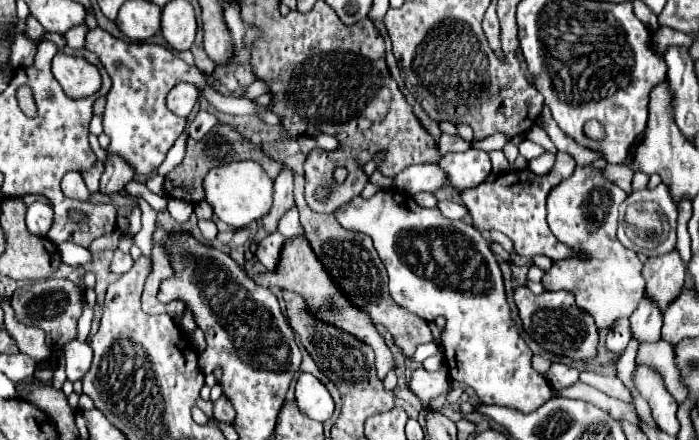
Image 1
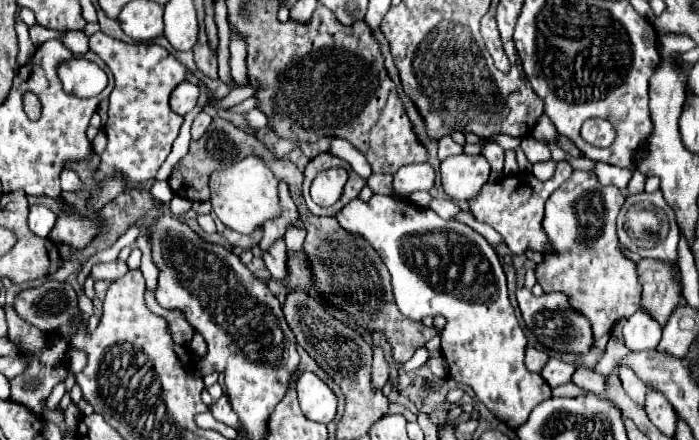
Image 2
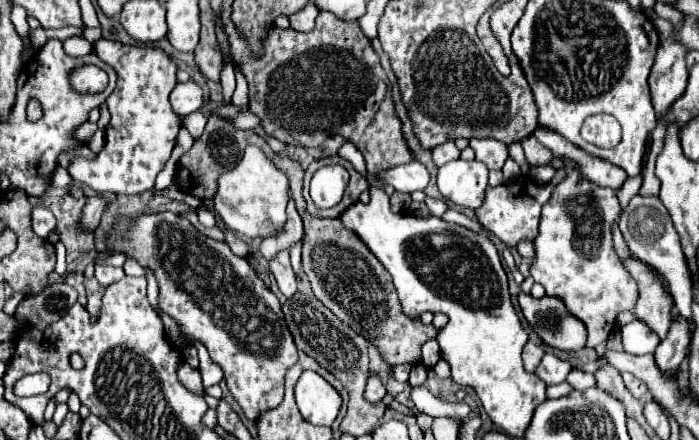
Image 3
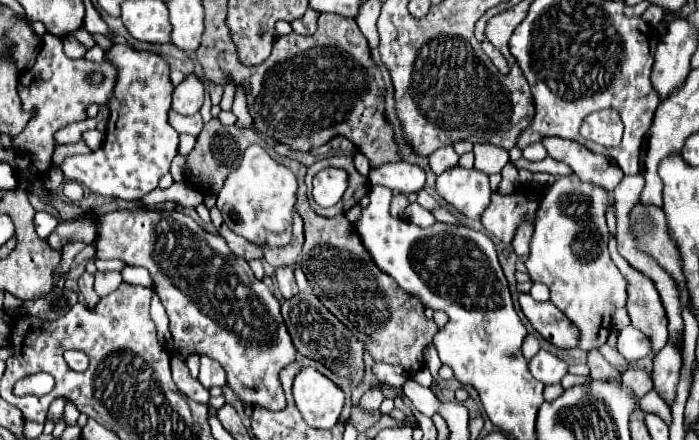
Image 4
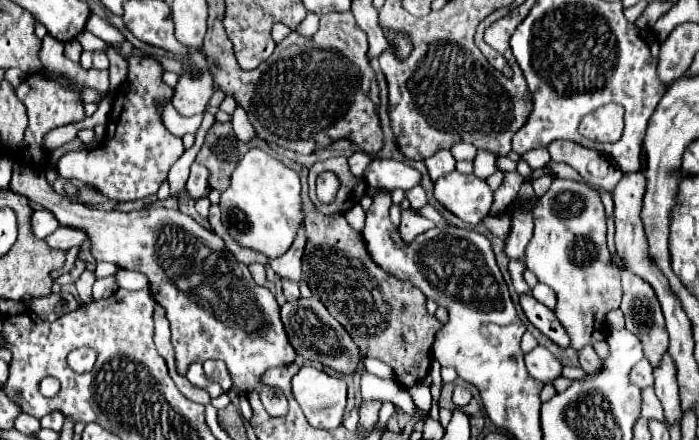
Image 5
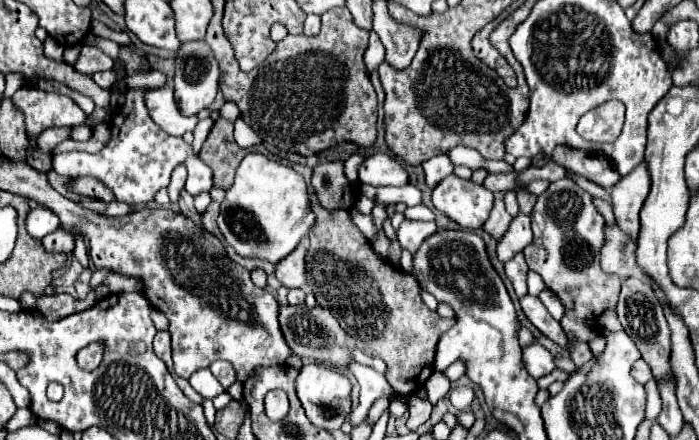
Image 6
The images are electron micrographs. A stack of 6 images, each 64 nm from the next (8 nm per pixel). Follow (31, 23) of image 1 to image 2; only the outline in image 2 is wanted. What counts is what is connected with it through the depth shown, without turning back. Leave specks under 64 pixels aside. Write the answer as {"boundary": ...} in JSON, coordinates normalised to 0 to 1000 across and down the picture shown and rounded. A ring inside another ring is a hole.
{"boundary":[[[57,55],[43,59],[43,86],[46,86],[49,105],[57,105],[57,100],[63,100],[63,95],[66,95],[66,91],[72,91],[72,86],[89,86],[89,82],[92,82],[92,73],[66,68],[66,64],[63,64],[63,59],[57,59]]]}

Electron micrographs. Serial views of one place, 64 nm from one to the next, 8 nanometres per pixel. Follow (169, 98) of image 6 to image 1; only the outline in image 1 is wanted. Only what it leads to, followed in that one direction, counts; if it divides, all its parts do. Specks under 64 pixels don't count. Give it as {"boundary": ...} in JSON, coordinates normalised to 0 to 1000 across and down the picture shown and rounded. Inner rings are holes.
{"boundary":[[[286,250],[286,255],[280,259],[280,268],[275,273],[269,305],[272,305],[272,314],[278,314],[278,318],[289,318],[312,277],[315,277],[315,273],[312,273],[303,255]]]}

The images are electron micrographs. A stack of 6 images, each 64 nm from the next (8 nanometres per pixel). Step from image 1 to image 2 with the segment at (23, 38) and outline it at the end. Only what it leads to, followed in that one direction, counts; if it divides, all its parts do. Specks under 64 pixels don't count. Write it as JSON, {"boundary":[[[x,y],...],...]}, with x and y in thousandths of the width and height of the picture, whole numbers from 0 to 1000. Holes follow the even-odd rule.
{"boundary":[[[23,41],[23,77],[26,77],[26,132],[23,132],[23,141],[29,150],[34,150],[46,136],[52,105],[46,100],[46,91],[40,82],[40,59],[29,41]]]}

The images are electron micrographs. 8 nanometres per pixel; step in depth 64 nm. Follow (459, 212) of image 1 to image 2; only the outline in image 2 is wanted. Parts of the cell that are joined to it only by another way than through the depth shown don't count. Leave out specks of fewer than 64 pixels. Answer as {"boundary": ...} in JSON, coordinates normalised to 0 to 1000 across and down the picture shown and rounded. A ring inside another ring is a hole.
{"boundary":[[[618,455],[618,464],[615,464],[615,473],[621,477],[621,482],[627,482],[632,495],[638,495],[638,500],[644,500],[644,495],[652,495],[661,477],[658,477],[658,468],[655,464],[649,464],[647,455]]]}

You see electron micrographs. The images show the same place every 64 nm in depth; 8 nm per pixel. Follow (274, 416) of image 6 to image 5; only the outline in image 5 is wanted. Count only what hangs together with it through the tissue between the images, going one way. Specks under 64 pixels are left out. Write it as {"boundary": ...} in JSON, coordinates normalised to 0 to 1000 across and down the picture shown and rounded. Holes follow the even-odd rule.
{"boundary":[[[20,373],[17,391],[17,414],[14,432],[34,441],[40,455],[57,464],[60,473],[72,477],[86,509],[114,518],[126,527],[129,536],[129,559],[134,586],[143,595],[160,595],[172,609],[180,614],[197,614],[206,618],[215,636],[215,664],[226,691],[237,700],[237,718],[243,727],[243,750],[246,750],[246,786],[252,800],[252,836],[258,850],[266,850],[269,827],[275,823],[292,823],[300,814],[312,814],[323,823],[329,859],[335,882],[343,886],[343,895],[355,895],[366,886],[372,895],[372,909],[381,927],[381,936],[389,936],[389,945],[401,945],[412,936],[412,914],[403,886],[398,882],[383,882],[383,873],[372,873],[372,855],[383,836],[398,836],[406,827],[421,823],[423,795],[418,791],[403,727],[401,727],[401,695],[392,677],[392,668],[369,650],[352,600],[340,595],[320,559],[320,545],[309,536],[306,527],[289,518],[280,500],[272,491],[260,486],[258,477],[237,477],[237,473],[203,473],[203,477],[189,477],[189,482],[149,482],[140,473],[126,473],[109,455],[100,455],[89,441],[80,441],[77,427],[66,414],[66,382],[63,377],[46,377],[46,373]]]}

